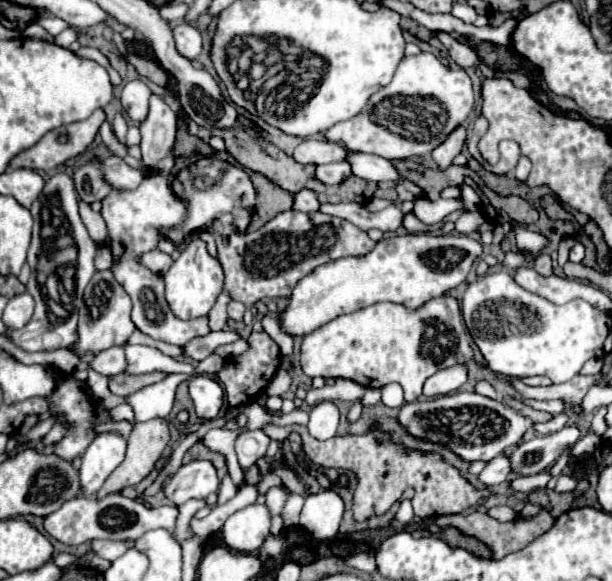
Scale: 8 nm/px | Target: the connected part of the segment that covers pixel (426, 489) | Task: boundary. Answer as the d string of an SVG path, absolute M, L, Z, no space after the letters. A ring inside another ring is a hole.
M265 426L263 428L271 440L283 442L287 434L299 432L303 438L303 452L305 456L323 468L347 468L355 474L357 486L353 490L353 516L357 522L365 522L371 516L385 514L395 500L401 498L401 492L411 486L415 490L413 496L413 510L419 518L429 516L445 516L445 514L459 514L463 510L475 508L483 498L489 496L487 490L475 490L469 482L461 478L461 474L449 466L439 454L419 454L409 452L405 454L399 446L387 442L387 436L383 434L383 442L377 442L377 436L365 434L365 436L335 436L331 440L319 442L313 436L309 436L307 426Z

